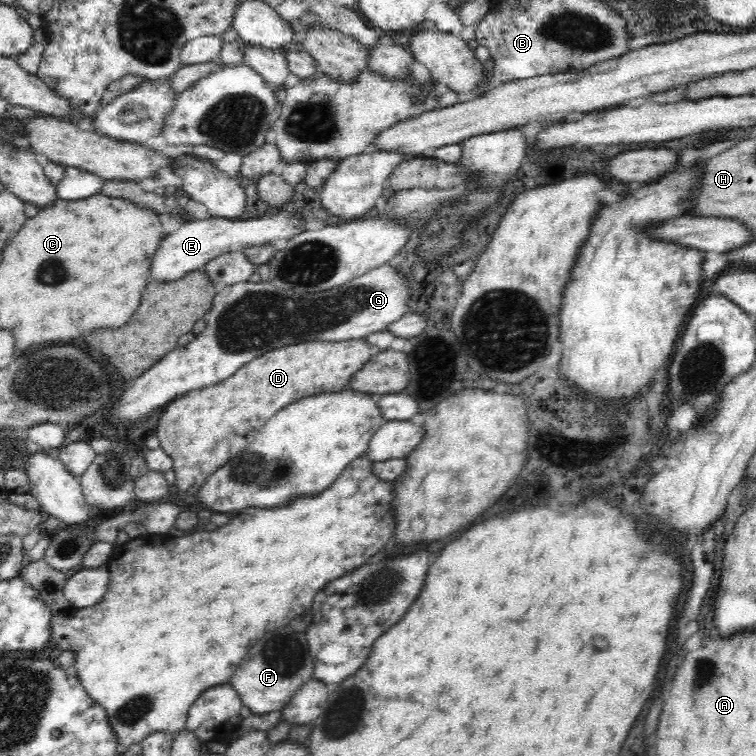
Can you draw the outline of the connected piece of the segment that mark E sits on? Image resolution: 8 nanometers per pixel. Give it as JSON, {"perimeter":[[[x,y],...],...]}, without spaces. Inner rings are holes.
{"perimeter":[[[277,212],[246,220],[226,220],[221,217],[192,219],[183,223],[176,231],[166,235],[159,244],[150,264],[149,278],[158,283],[172,283],[188,272],[203,269],[204,264],[222,253],[242,251],[248,247],[270,244],[273,240],[290,240],[298,236],[304,227],[304,216],[300,212]]]}

